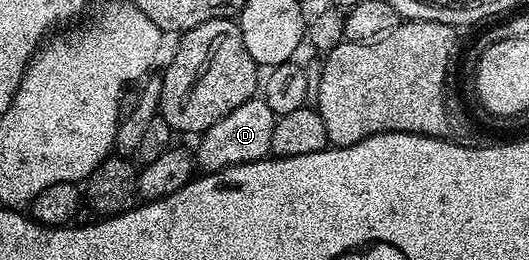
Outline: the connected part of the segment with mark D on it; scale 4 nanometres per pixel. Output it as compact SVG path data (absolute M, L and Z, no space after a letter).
M262 96L245 100L241 108L233 108L225 120L217 120L213 128L206 130L198 139L199 147L194 147L193 157L198 169L203 172L224 170L226 166L240 166L246 162L256 162L271 154L273 128L276 114Z

